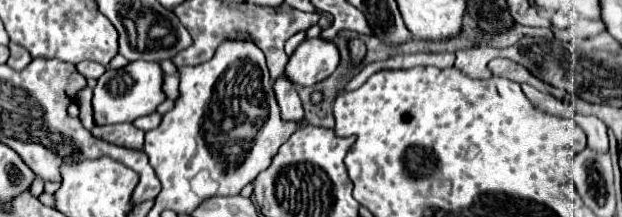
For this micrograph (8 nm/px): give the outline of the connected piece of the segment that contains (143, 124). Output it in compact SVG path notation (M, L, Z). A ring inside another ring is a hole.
M154 111L154 113L148 115L148 117L140 117L140 119L136 119L134 125L136 125L138 129L142 129L142 131L150 131L150 129L156 129L156 127L160 125L160 119L162 119L162 115Z

